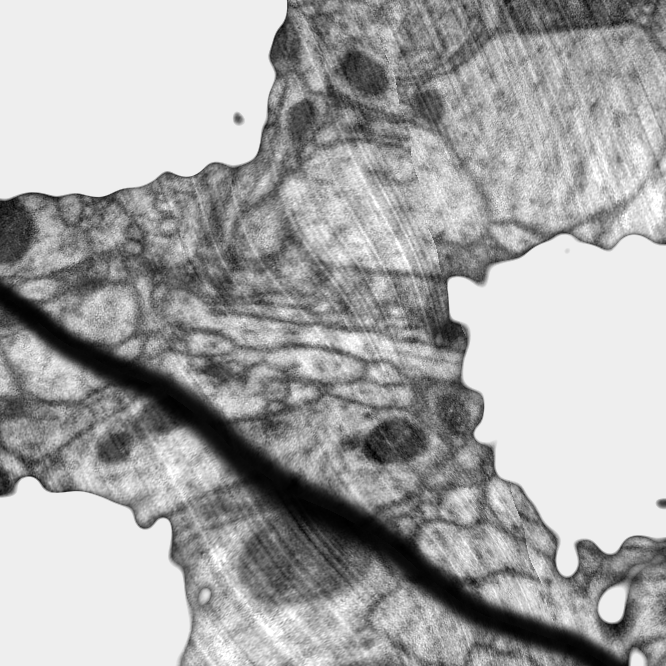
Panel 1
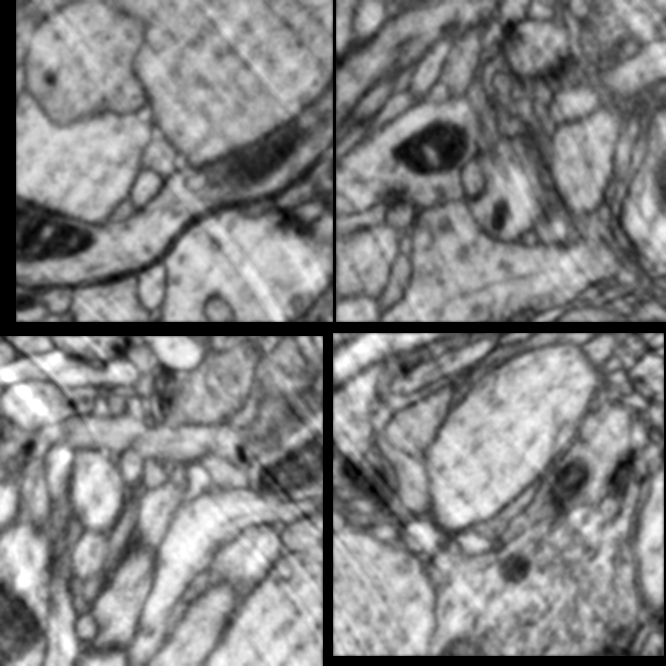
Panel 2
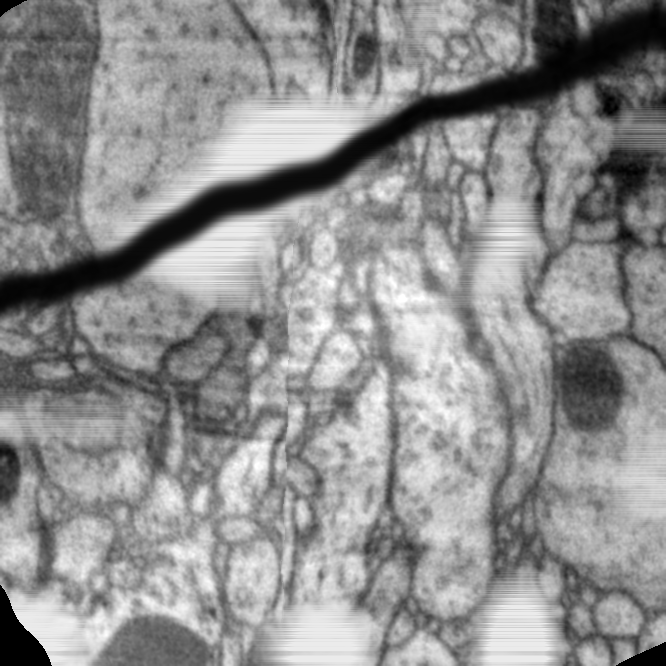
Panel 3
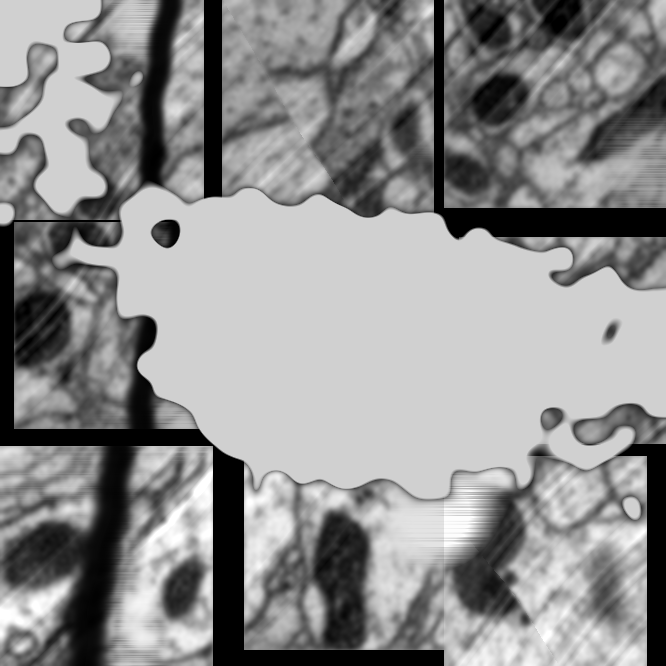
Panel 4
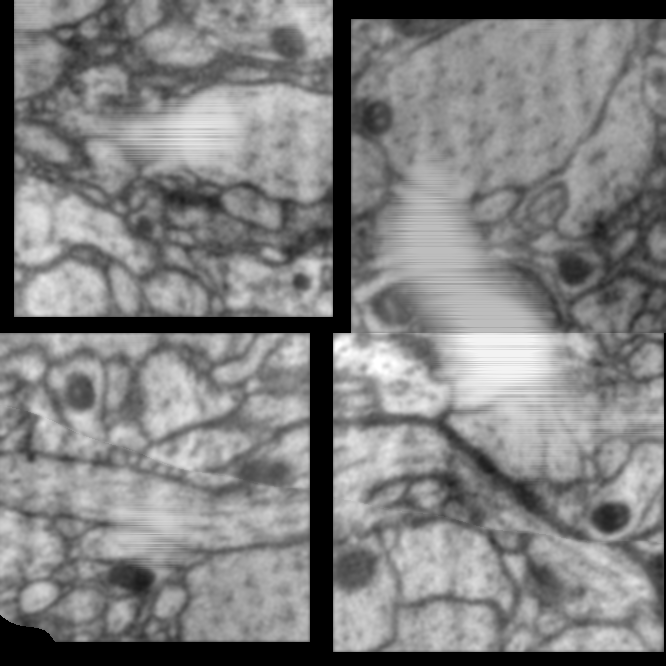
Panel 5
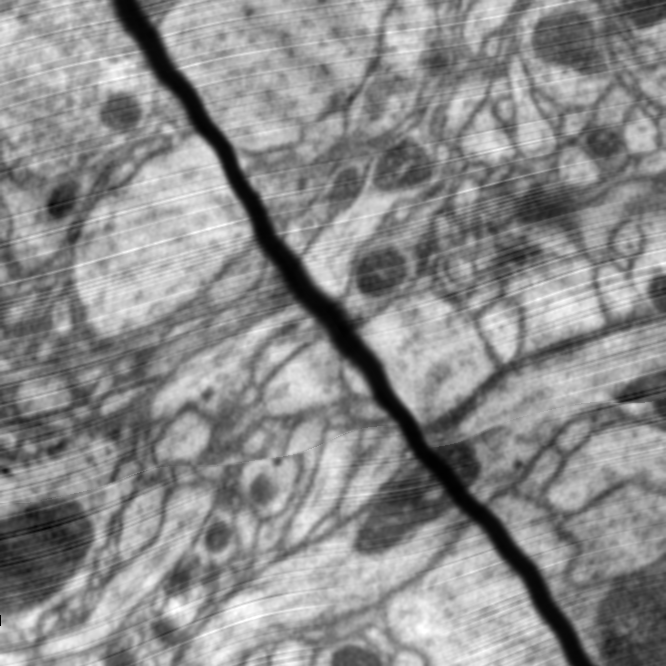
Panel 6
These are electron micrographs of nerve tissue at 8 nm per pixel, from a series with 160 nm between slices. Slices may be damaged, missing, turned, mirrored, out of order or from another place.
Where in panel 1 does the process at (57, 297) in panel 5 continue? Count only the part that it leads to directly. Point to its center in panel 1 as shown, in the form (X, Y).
(109, 313)

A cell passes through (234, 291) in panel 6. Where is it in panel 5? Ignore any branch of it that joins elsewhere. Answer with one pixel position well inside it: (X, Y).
(245, 204)

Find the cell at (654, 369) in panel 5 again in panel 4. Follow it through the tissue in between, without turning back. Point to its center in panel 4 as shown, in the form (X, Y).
(619, 70)

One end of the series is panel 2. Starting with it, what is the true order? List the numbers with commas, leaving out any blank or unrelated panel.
2, 6, 5, 3, 1, 4

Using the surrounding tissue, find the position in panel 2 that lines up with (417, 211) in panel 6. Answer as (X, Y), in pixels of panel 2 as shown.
(180, 436)

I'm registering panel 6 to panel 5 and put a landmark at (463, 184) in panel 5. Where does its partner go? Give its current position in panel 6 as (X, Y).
(296, 117)

